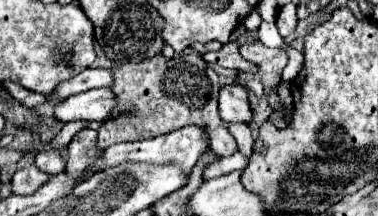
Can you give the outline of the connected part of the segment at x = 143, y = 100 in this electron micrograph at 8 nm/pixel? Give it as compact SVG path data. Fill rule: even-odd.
M158 54L152 60L124 64L114 70L112 90L118 98L118 106L98 130L98 148L108 148L118 142L154 138L186 124L196 124L208 128L208 148L214 154L230 156L238 150L234 136L218 114L218 74L196 54L178 56L172 60L166 60L162 54ZM116 116L124 116L126 120L116 120Z

